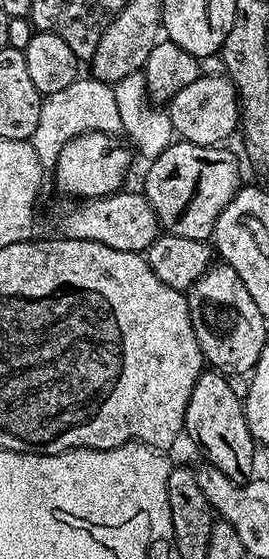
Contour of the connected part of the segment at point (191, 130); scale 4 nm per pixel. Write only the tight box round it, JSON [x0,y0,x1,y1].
[165,76,240,146]

